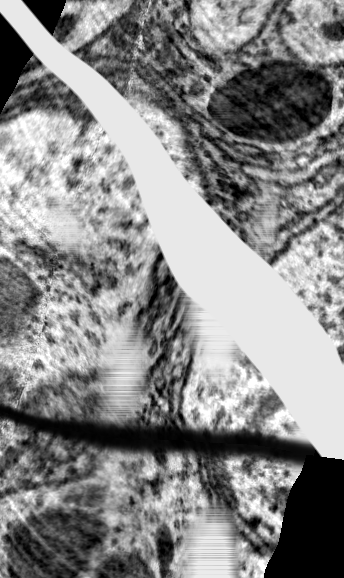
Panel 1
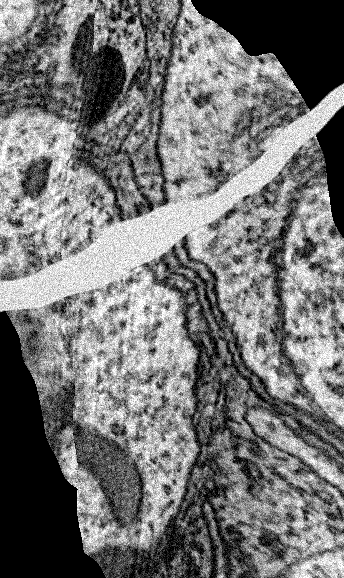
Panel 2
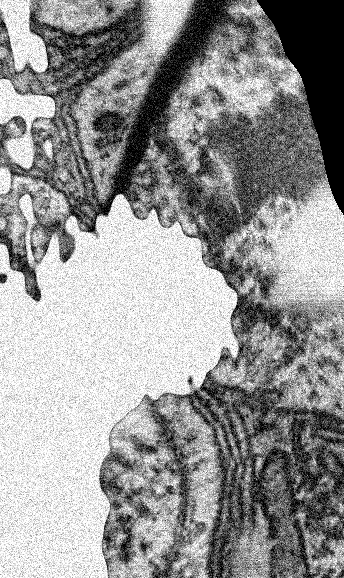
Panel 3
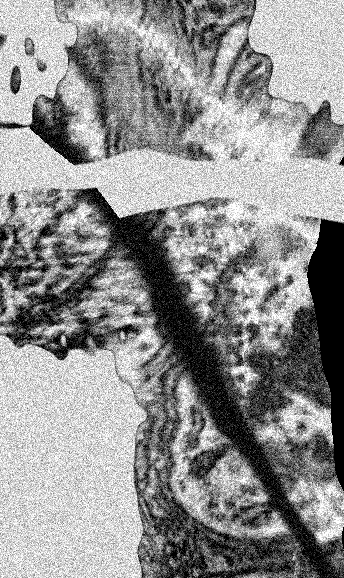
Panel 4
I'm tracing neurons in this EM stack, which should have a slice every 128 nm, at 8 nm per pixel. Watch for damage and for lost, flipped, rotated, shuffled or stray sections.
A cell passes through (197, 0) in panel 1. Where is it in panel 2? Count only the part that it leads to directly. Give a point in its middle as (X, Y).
(1, 7)

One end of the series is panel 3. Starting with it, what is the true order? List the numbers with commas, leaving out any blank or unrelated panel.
3, 4, 2, 1

